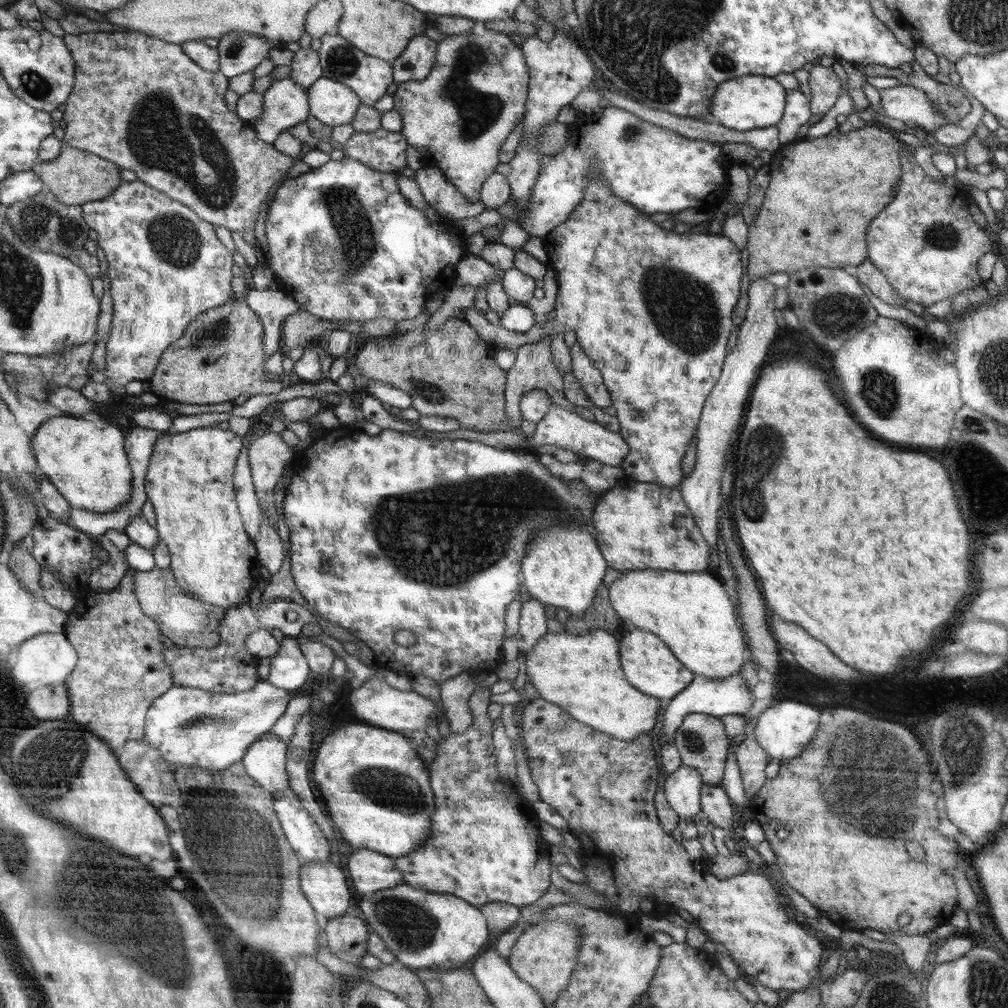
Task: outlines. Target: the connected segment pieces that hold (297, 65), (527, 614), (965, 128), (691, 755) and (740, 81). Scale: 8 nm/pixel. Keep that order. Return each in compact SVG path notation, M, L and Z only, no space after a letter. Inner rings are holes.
M310 46L294 53L290 64L290 77L296 83L308 89L322 76L323 65L320 64L319 52Z
M527 596L522 601L520 611L520 636L521 640L527 645L527 648L534 647L540 640L548 634L546 616L546 604L538 602L536 598Z
M936 74L931 75L931 78L959 89L968 99L970 99L971 104L971 111L966 114L966 116L962 117L962 119L958 120L958 122L946 124L946 126L942 126L942 128L933 131L932 135L934 136L934 139L936 139L938 144L948 148L966 144L968 139L970 139L970 135L977 134L976 128L978 122L982 120L982 116L984 116L984 112L986 112L984 105L976 100L976 98L974 98L974 96L962 86L962 84L953 83L949 76Z
M692 712L683 718L682 726L674 734L673 744L678 748L681 762L698 770L703 784L719 785L723 780L730 741L726 725L720 717Z
M744 75L723 82L711 102L712 116L720 120L723 127L747 131L777 126L786 106L786 89L774 77Z

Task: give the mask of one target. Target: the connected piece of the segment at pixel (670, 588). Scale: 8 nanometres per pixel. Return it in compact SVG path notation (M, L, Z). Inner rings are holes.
M628 570L608 589L612 608L620 621L629 620L636 629L662 638L696 676L728 678L738 674L746 662L747 644L736 621L734 602L724 591L723 580L713 572Z

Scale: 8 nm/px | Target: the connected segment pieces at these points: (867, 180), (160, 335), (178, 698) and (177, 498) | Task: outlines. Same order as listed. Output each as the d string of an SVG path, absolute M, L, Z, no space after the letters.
M873 123L846 133L834 129L822 138L798 140L774 152L768 165L763 205L749 226L750 282L772 273L792 274L809 267L853 268L868 259L868 227L895 200L896 188L903 177L900 150L902 144L890 134L890 129Z
M140 180L123 182L108 199L82 205L82 217L90 229L98 233L97 244L108 260L113 317L106 343L106 369L109 390L135 381L146 381L155 374L164 352L172 343L183 338L189 324L203 314L226 304L232 296L232 255L216 238L214 226L194 210L166 196L159 189Z
M268 681L236 694L175 686L151 704L144 739L160 752L173 773L178 766L226 770L231 764L240 763L251 744L272 730L284 714L288 698L288 690Z
M218 426L196 428L180 434L158 436L152 446L146 472L145 493L152 501L156 514L156 530L160 540L168 546L171 554L170 570L184 594L214 604L225 612L230 608L248 603L248 596L256 588L260 578L261 564L258 562L254 542L242 526L234 494L234 471L236 459L244 448L242 438Z

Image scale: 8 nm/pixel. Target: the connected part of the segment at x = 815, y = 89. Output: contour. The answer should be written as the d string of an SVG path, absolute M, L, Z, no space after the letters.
M814 65L809 72L808 88L810 90L810 110L816 120L825 115L838 101L841 80L834 70L822 65Z

